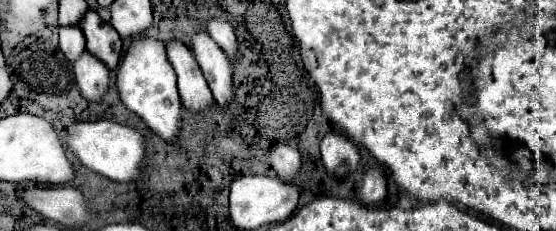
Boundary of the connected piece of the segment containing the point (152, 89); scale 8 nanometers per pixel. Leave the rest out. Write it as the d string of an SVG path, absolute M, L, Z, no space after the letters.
M137 39L125 53L117 71L117 89L123 105L137 113L161 139L177 147L181 129L181 101L177 95L177 75L165 57L165 45L155 39Z

